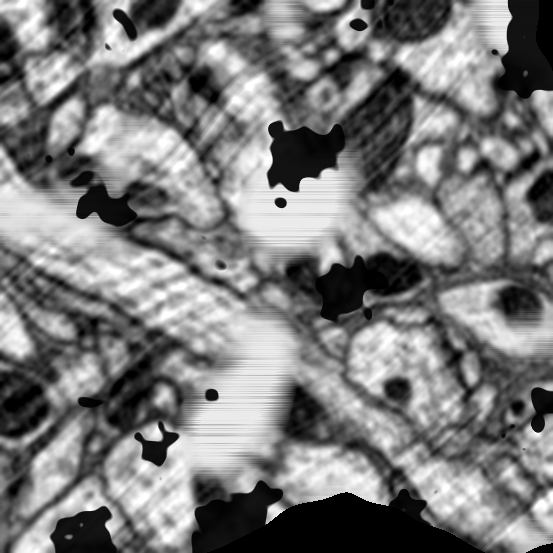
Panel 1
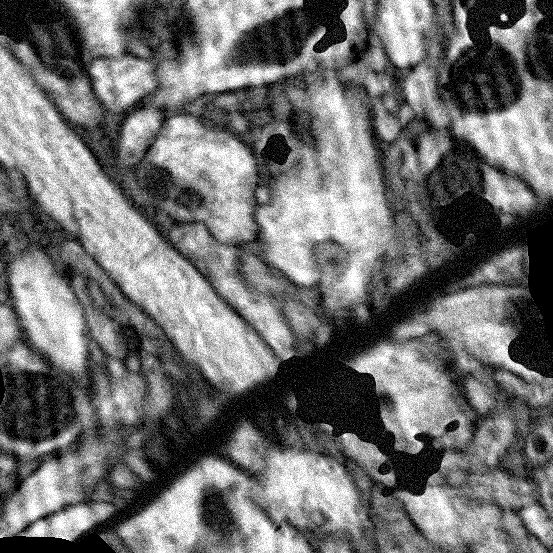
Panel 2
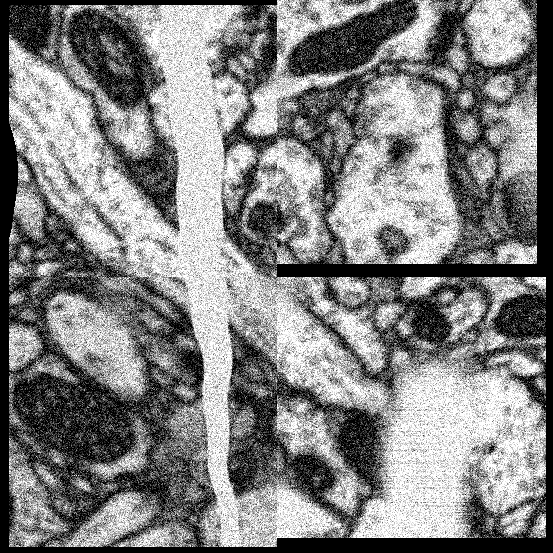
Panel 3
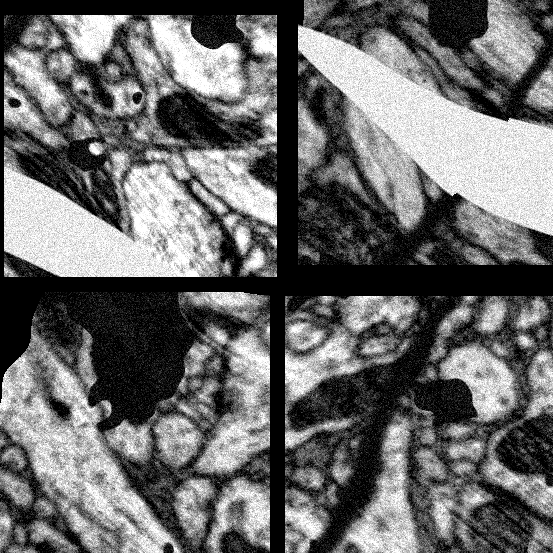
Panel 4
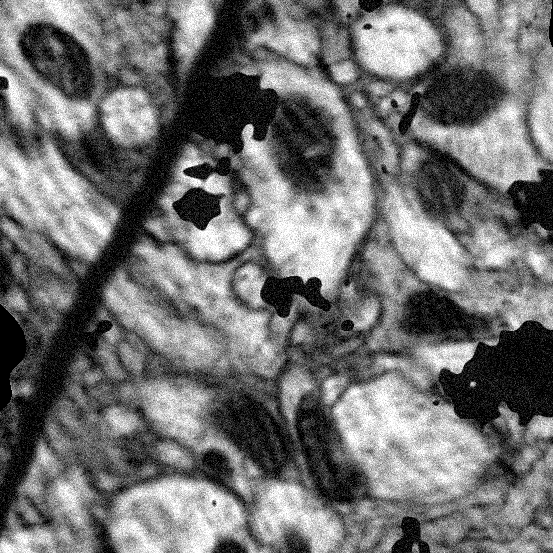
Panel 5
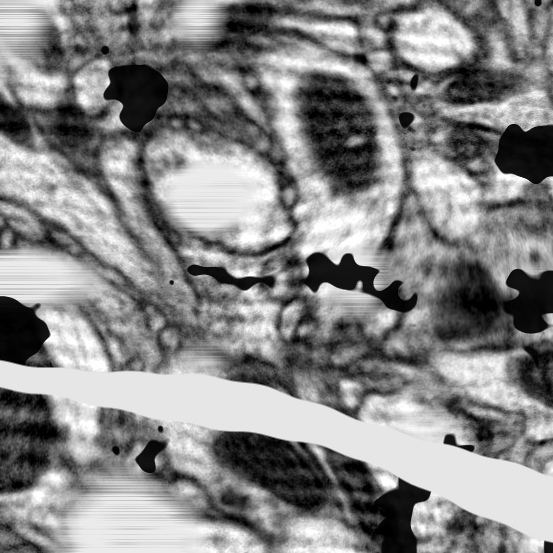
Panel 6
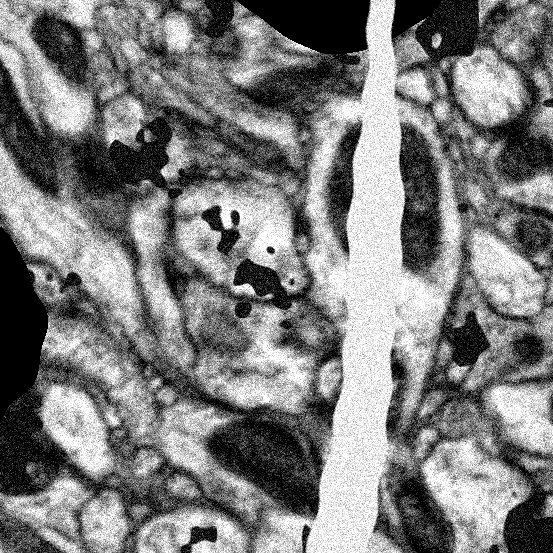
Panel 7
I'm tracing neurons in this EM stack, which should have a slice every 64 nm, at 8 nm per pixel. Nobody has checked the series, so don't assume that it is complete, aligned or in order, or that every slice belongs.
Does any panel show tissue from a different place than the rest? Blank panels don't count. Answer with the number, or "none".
none

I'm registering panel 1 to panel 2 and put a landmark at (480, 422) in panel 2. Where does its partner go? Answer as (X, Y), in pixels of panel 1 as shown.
(468, 397)

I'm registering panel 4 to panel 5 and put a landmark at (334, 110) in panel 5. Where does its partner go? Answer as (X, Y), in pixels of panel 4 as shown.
(399, 443)

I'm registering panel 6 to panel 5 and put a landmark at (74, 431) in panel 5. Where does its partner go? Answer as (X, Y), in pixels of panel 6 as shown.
(104, 464)

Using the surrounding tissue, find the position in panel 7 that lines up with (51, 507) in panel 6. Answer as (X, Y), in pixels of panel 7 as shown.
(68, 507)

